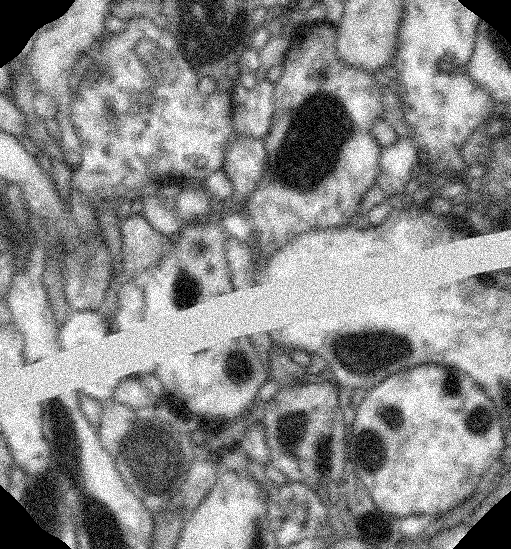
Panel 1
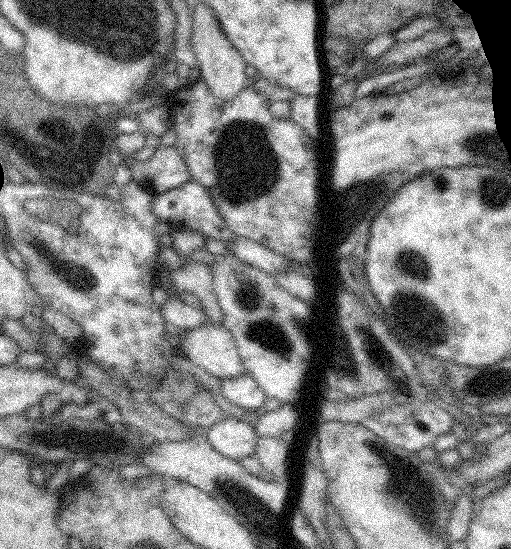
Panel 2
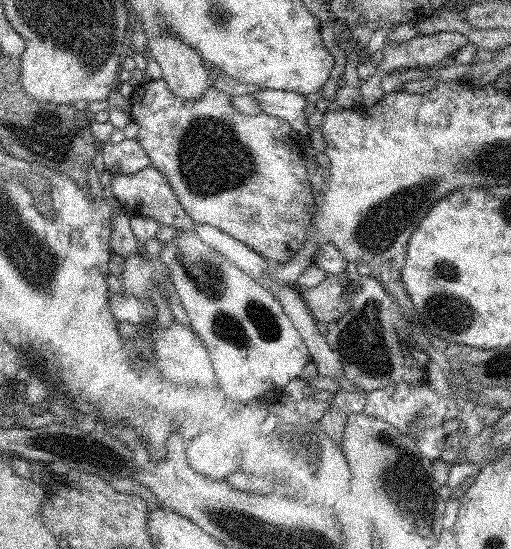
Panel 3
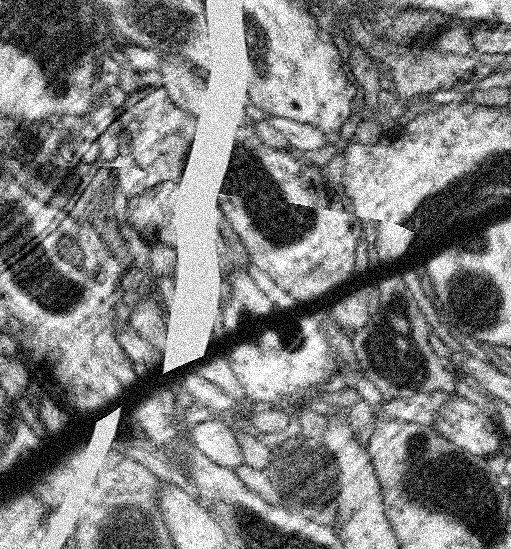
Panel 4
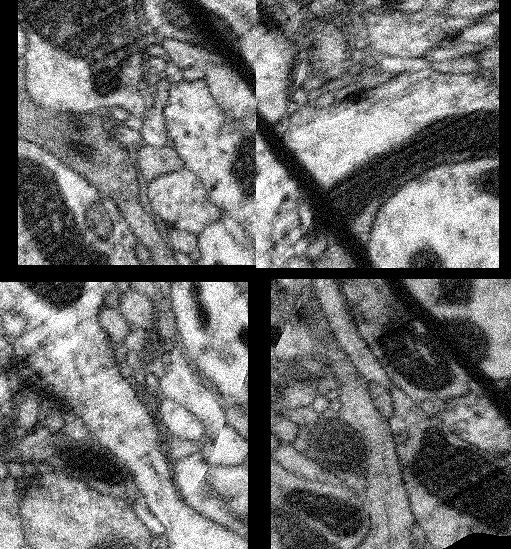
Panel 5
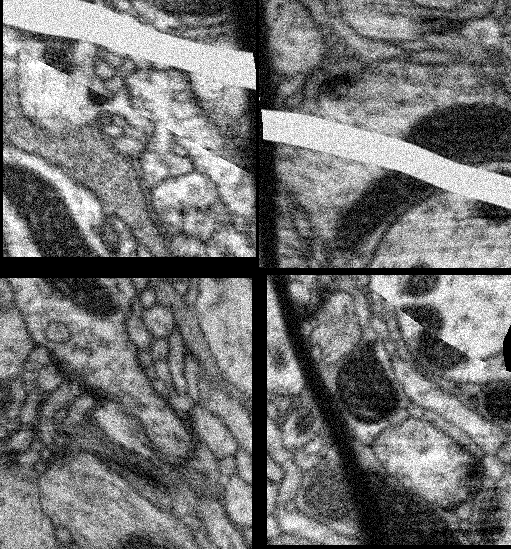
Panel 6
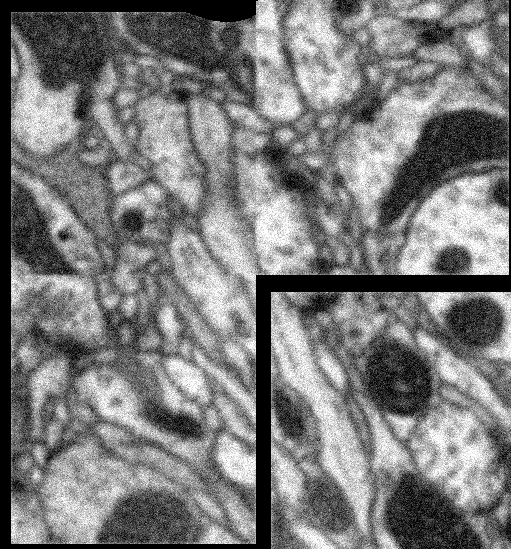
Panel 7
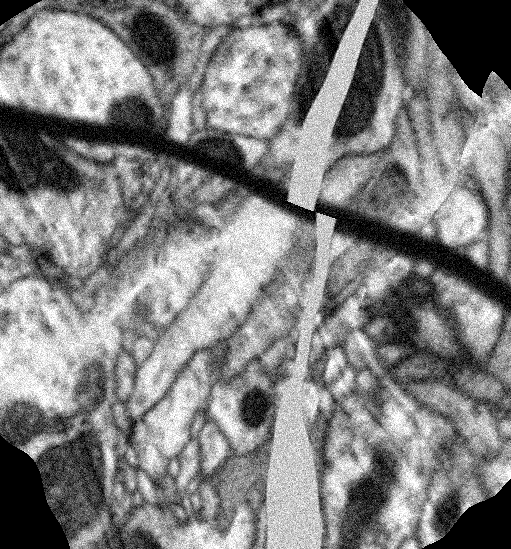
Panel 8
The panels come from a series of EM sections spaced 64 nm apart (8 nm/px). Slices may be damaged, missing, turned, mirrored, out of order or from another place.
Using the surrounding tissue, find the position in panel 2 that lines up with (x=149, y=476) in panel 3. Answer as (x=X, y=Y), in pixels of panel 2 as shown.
(x=172, y=458)

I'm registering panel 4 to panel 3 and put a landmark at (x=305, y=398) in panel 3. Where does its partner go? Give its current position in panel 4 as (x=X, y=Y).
(x=330, y=413)

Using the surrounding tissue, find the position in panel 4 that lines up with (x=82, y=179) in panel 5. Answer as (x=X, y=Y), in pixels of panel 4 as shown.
(x=61, y=214)

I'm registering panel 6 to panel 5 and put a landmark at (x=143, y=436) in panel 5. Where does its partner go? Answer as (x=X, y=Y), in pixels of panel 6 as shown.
(x=189, y=453)

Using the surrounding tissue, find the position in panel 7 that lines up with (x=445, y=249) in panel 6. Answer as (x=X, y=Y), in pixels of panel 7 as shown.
(x=471, y=232)

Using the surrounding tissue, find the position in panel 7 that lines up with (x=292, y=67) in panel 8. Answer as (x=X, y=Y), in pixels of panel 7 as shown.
(x=451, y=497)

